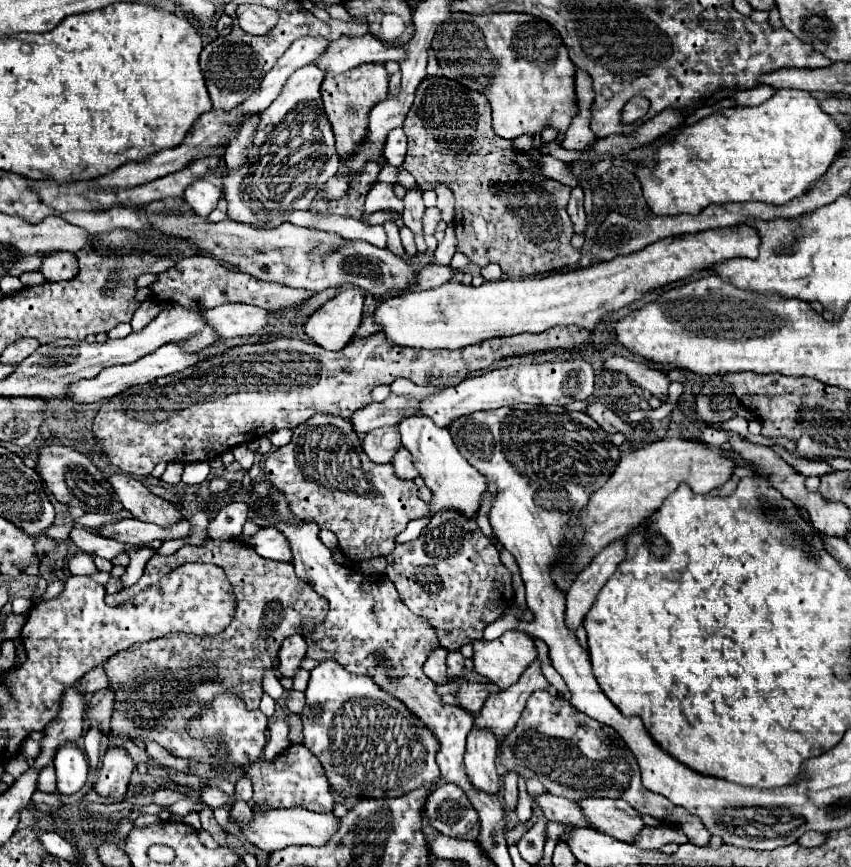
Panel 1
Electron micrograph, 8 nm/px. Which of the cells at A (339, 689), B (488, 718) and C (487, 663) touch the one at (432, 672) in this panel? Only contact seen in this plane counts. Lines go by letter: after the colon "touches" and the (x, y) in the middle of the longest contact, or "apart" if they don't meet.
A: apart
B: apart
C: apart

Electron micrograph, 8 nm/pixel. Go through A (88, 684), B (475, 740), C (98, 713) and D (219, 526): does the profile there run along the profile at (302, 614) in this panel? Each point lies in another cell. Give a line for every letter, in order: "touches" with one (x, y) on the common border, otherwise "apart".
A: touches (106, 673)
B: apart
C: touches (113, 706)
D: touches (221, 539)

